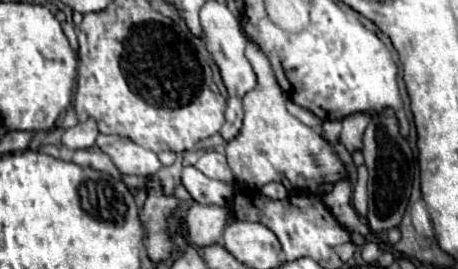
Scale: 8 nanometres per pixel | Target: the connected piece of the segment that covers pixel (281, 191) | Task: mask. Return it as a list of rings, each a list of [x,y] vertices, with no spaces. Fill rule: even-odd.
[[[268,183],[268,185],[264,185],[264,187],[260,189],[260,193],[266,195],[268,199],[274,199],[274,201],[288,197],[288,191],[286,191],[286,187],[284,187],[282,183]]]

